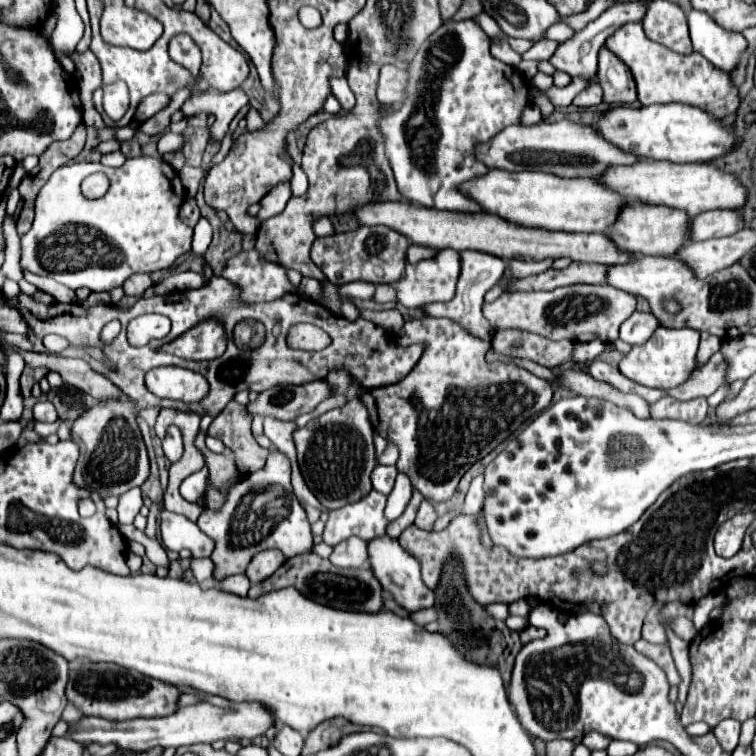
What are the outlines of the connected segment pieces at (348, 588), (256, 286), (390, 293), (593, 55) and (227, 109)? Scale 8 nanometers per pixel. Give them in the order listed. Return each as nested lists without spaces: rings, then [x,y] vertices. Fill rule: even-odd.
[[[306,552],[294,558],[288,558],[280,570],[274,572],[268,580],[262,584],[254,584],[248,592],[250,598],[258,598],[266,592],[294,586],[300,590],[306,598],[312,598],[318,604],[330,606],[330,608],[340,608],[340,610],[354,610],[354,612],[380,612],[382,610],[382,586],[380,582],[372,576],[372,570],[360,568],[360,570],[342,570],[332,566],[328,560],[320,558],[314,552]]]
[[[256,250],[234,256],[224,270],[224,278],[242,288],[242,300],[246,302],[270,302],[288,292],[296,292],[284,268],[264,260]]]
[[[380,284],[380,286],[376,286],[376,292],[374,292],[372,300],[378,302],[378,304],[384,304],[384,302],[394,300],[394,290],[392,290],[392,286],[390,286],[390,284]]]
[[[632,2],[632,4],[614,4],[610,6],[606,12],[602,12],[596,20],[592,20],[584,30],[576,32],[570,40],[562,42],[558,46],[558,50],[554,52],[554,56],[550,58],[550,64],[554,64],[556,70],[562,70],[570,76],[586,76],[586,78],[592,78],[596,74],[596,68],[598,68],[598,50],[604,46],[606,38],[612,36],[618,28],[622,28],[624,24],[628,22],[640,22],[642,16],[644,16],[644,2]]]
[[[236,88],[228,94],[200,94],[200,96],[190,97],[182,106],[181,110],[187,117],[193,116],[199,112],[207,112],[216,116],[216,122],[210,126],[210,138],[214,142],[222,142],[232,118],[236,112],[248,104],[248,96],[242,88]],[[200,98],[200,100],[198,100]]]

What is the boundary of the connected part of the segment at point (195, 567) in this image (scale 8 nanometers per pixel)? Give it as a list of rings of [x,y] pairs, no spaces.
[[[194,558],[192,560],[192,572],[194,572],[196,582],[204,582],[204,580],[212,578],[214,562],[210,558]]]

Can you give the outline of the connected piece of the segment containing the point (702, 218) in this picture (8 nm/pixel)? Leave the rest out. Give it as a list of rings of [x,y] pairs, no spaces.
[[[710,210],[692,218],[690,224],[690,242],[732,236],[744,228],[742,214],[730,210]]]

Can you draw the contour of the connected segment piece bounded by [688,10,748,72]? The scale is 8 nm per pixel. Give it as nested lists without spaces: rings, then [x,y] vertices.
[[[692,10],[688,14],[688,24],[696,52],[700,52],[708,62],[724,72],[738,68],[742,54],[748,48],[748,42],[740,32],[724,30],[700,10]]]

